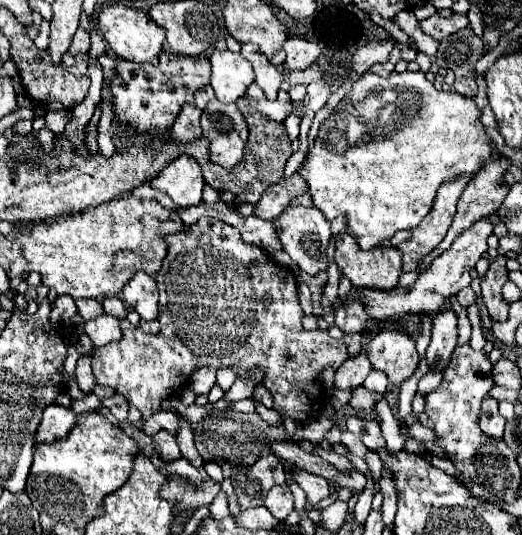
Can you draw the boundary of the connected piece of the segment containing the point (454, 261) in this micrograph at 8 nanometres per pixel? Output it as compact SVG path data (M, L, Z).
M481 217L475 225L471 225L469 229L465 229L451 245L451 249L447 249L447 253L439 255L437 261L433 261L431 269L427 269L427 273L421 273L419 279L415 281L415 285L411 287L393 287L393 289L367 289L363 295L363 303L367 305L367 313L369 317L381 321L381 319L389 319L401 313L421 313L421 311L429 311L435 313L439 311L449 295L457 295L461 289L471 285L471 271L475 269L475 263L481 259L481 255L485 253L485 241L487 237L493 233L495 223L491 221L491 217Z

